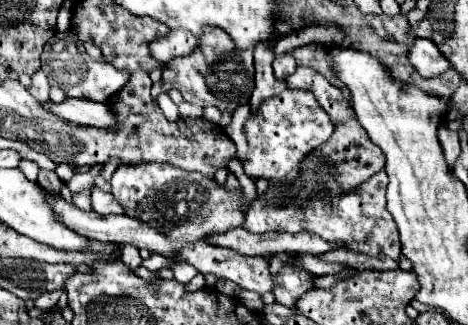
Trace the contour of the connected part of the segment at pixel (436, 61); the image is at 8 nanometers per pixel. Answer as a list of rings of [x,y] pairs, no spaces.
[[[418,38],[414,48],[408,52],[408,58],[424,78],[436,78],[452,70],[452,64],[448,64],[448,60],[440,56],[436,44],[432,44],[432,40],[428,38]]]

